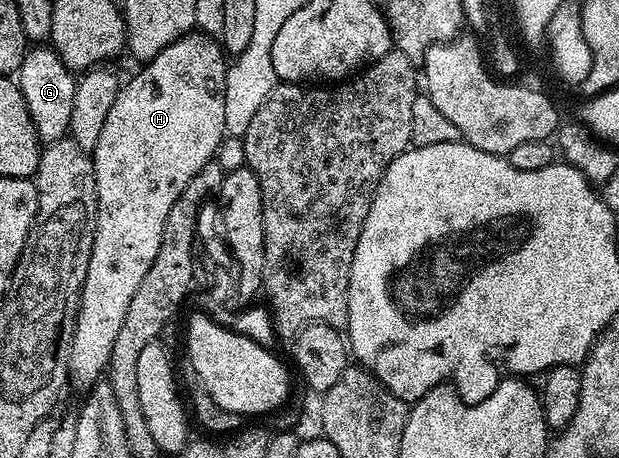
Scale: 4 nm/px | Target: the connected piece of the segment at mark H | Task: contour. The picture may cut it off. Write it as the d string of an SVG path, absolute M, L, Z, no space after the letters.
M192 30L187 35L177 38L177 42L173 42L169 46L165 46L165 50L161 50L161 54L157 54L152 60L146 61L142 65L143 68L131 81L124 83L119 89L117 98L113 102L112 108L109 110L109 118L105 118L105 126L101 129L101 138L97 138L97 146L93 153L93 159L95 162L95 201L97 202L97 210L99 211L95 215L95 237L93 238L93 250L91 251L91 257L89 258L89 270L85 274L85 282L83 283L83 289L79 295L79 313L75 319L75 329L73 330L73 338L71 339L71 353L67 359L67 374L70 383L76 384L77 387L83 388L82 390L90 389L92 386L100 383L101 377L107 371L107 363L109 358L113 354L113 341L117 338L117 333L121 331L121 322L125 322L125 314L129 310L129 302L133 302L133 294L137 294L137 286L141 286L141 278L145 278L146 272L149 270L149 266L153 266L153 258L157 258L157 250L161 250L161 234L165 230L165 218L169 218L169 209L172 208L173 202L177 202L177 194L181 194L181 190L185 190L185 186L189 186L189 178L196 176L201 169L208 167L216 159L220 144L225 137L225 86L227 85L227 69L229 67L228 61L225 59L225 53L217 43L214 35L206 36L205 33L199 32L200 30Z

